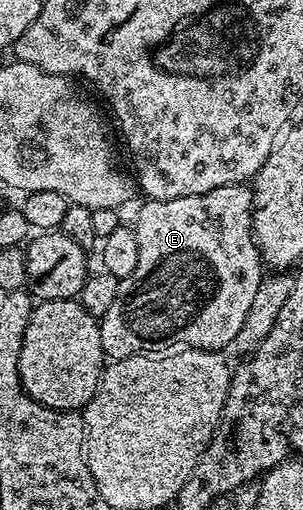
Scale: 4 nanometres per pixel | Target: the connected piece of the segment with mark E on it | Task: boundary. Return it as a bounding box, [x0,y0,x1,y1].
[100,183,264,361]

